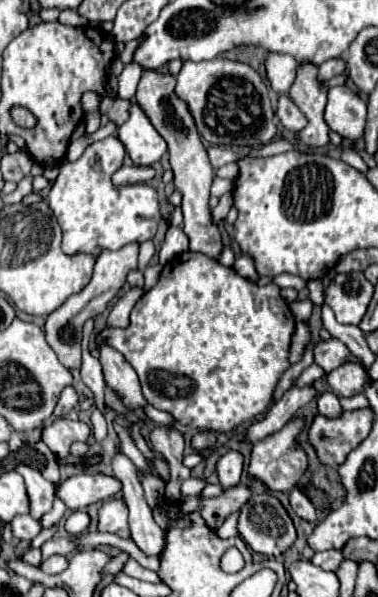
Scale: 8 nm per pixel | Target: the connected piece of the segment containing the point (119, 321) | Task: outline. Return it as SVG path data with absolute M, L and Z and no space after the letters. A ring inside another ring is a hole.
M132 288L130 292L126 292L116 306L112 308L110 316L108 316L108 326L112 328L126 328L130 324L130 310L134 308L136 300L142 296L142 288Z

